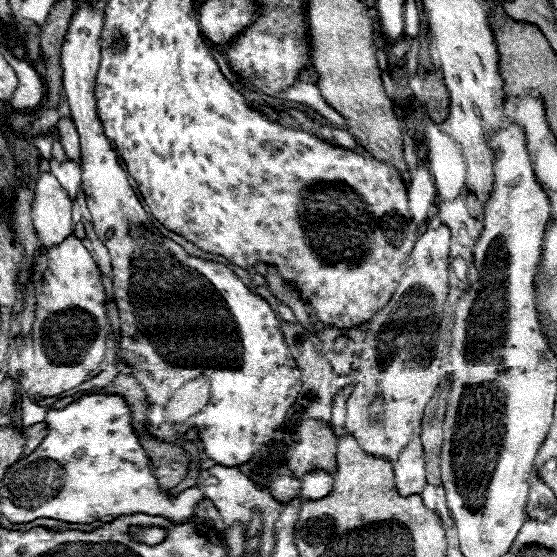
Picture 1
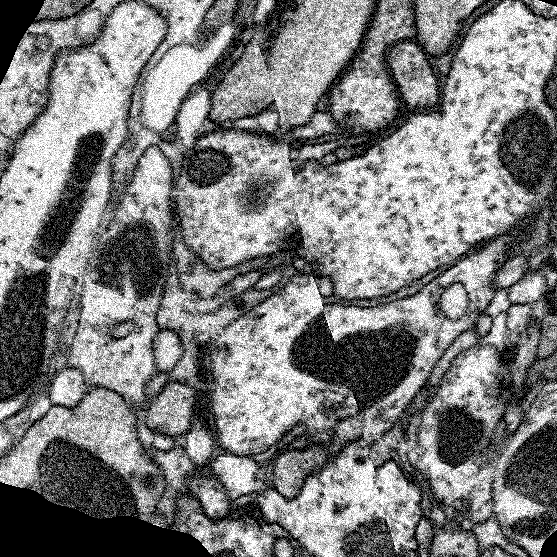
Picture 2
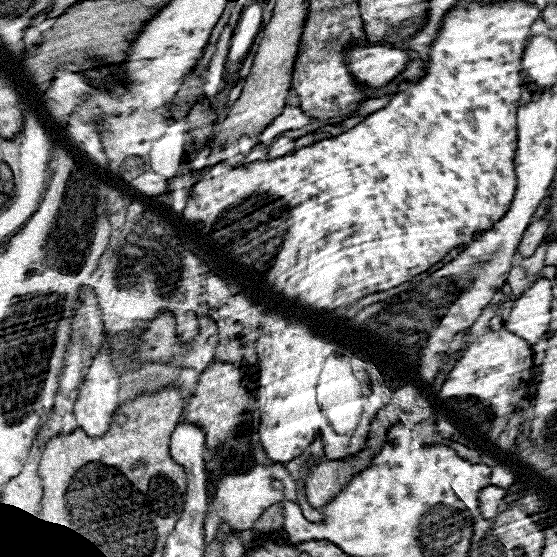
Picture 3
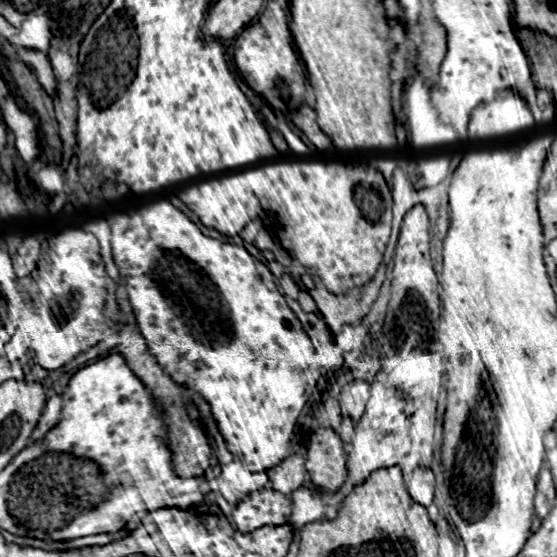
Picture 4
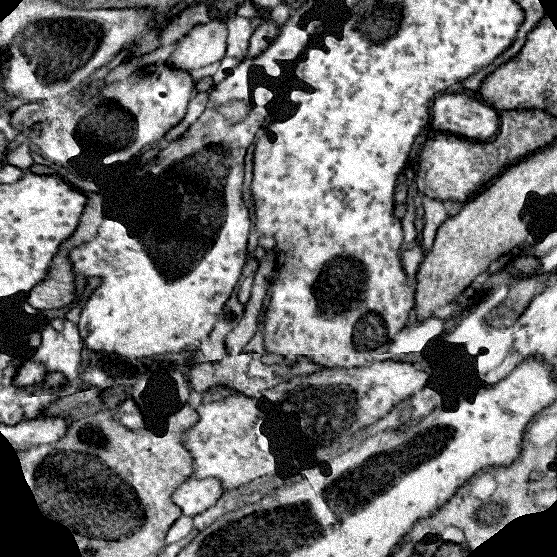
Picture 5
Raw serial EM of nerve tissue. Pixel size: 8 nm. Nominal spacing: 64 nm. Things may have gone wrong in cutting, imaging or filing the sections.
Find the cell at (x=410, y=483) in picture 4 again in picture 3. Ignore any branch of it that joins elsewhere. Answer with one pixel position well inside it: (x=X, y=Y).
(x=97, y=398)

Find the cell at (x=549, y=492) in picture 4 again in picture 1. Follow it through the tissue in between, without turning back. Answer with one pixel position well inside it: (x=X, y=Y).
(x=542, y=505)

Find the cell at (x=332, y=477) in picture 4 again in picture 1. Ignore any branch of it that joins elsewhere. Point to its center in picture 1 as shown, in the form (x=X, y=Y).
(x=315, y=450)

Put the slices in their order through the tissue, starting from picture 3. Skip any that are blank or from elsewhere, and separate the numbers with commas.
3, 1, 5, 2, 4

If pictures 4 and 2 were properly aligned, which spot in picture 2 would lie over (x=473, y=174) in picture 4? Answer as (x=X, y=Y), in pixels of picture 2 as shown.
(x=109, y=112)

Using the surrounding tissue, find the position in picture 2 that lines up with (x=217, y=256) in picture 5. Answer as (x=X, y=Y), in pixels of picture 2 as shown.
(x=303, y=307)

